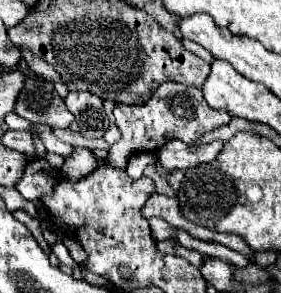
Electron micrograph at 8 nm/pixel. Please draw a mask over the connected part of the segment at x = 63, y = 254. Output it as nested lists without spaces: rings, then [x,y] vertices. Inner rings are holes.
[[[58,242],[54,245],[51,246],[51,251],[53,254],[55,254],[60,262],[64,265],[66,265],[66,269],[69,270],[71,269],[71,266],[75,264],[73,260],[71,260],[71,256],[67,250],[67,248],[64,246],[62,242]]]

